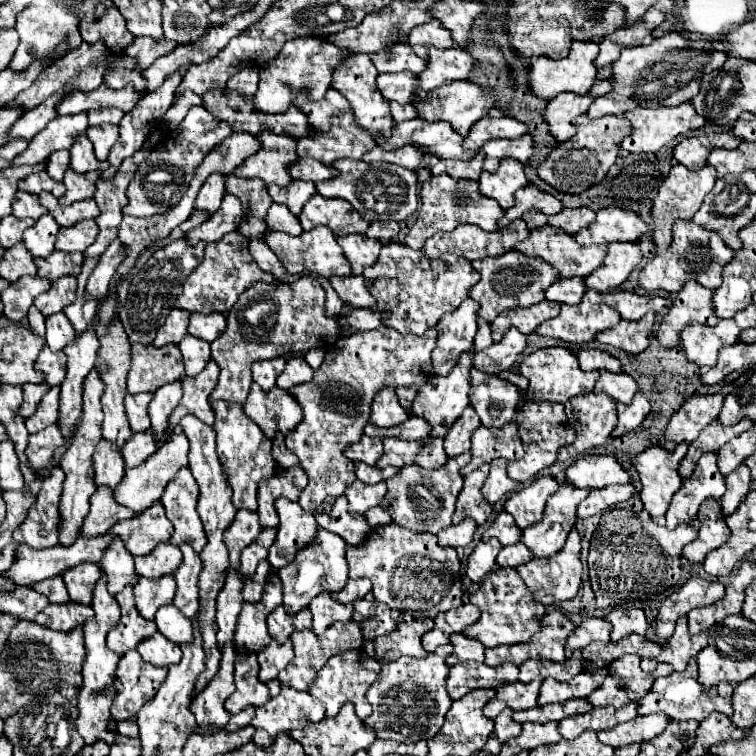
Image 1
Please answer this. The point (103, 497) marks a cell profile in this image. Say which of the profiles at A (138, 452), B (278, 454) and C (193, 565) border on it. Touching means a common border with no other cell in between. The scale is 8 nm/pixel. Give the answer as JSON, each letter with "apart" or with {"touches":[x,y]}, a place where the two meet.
{"A":"apart","B":"apart","C":"apart"}

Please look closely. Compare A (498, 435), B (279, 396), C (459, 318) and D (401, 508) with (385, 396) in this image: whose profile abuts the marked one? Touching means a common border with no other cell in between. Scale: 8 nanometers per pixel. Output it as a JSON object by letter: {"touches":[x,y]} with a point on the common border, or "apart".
{"A":"apart","B":"apart","C":"apart","D":"apart"}

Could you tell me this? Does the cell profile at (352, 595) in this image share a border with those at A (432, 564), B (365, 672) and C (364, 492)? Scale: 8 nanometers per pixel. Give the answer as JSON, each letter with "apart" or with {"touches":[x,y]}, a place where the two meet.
{"A":{"touches":[363,577]},"B":"apart","C":"apart"}

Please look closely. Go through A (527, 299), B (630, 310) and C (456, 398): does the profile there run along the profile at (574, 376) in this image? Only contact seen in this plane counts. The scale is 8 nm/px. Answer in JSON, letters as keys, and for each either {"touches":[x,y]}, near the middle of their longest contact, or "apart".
{"A":"apart","B":"apart","C":"apart"}

